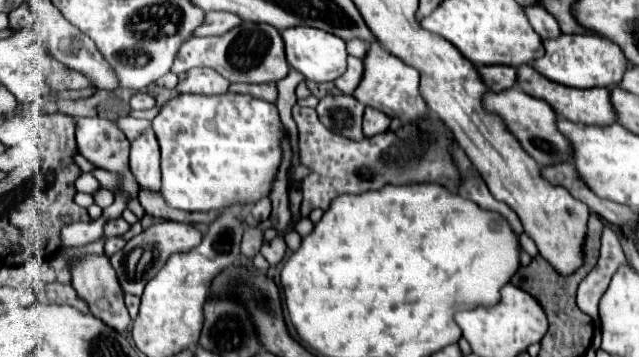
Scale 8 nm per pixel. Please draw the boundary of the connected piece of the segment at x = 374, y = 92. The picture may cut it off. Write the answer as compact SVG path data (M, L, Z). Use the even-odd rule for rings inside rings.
M379 42L371 44L363 64L365 64L365 74L359 88L353 94L359 102L385 112L389 118L399 118L403 124L419 122L425 116L429 116L429 108L419 92L419 72L415 68L407 66L403 60L387 52L383 46L379 46Z

